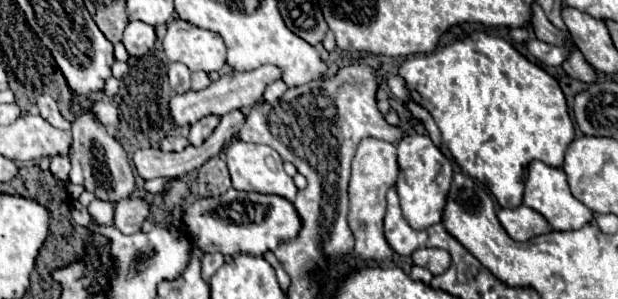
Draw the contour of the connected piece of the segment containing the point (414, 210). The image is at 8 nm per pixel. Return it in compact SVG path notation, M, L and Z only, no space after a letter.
M406 135L398 143L398 167L400 181L404 183L396 183L396 191L400 195L400 207L406 221L414 229L426 229L434 223L440 223L446 197L454 179L452 163L442 155L442 151L430 141L428 135Z

